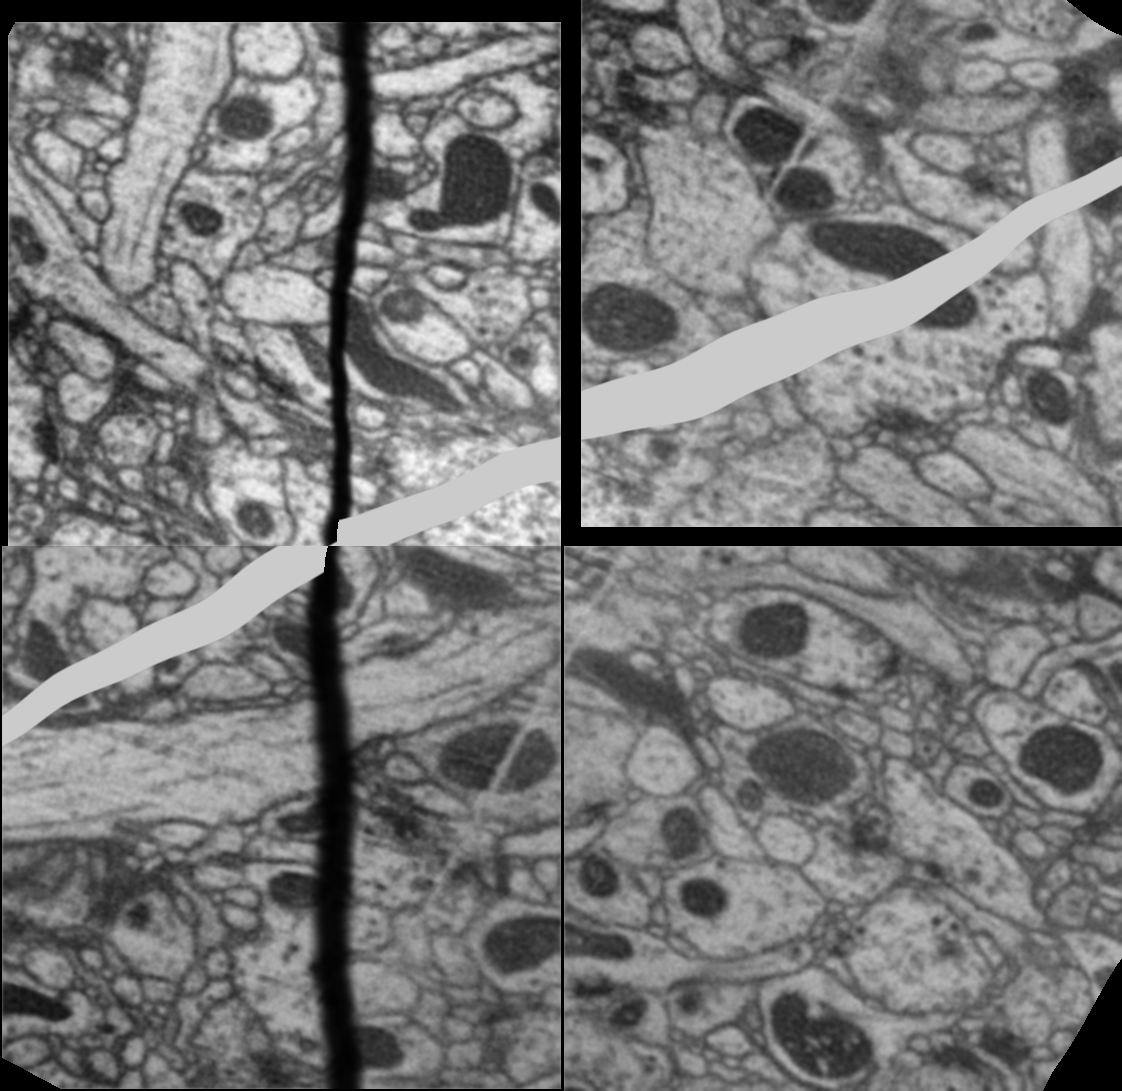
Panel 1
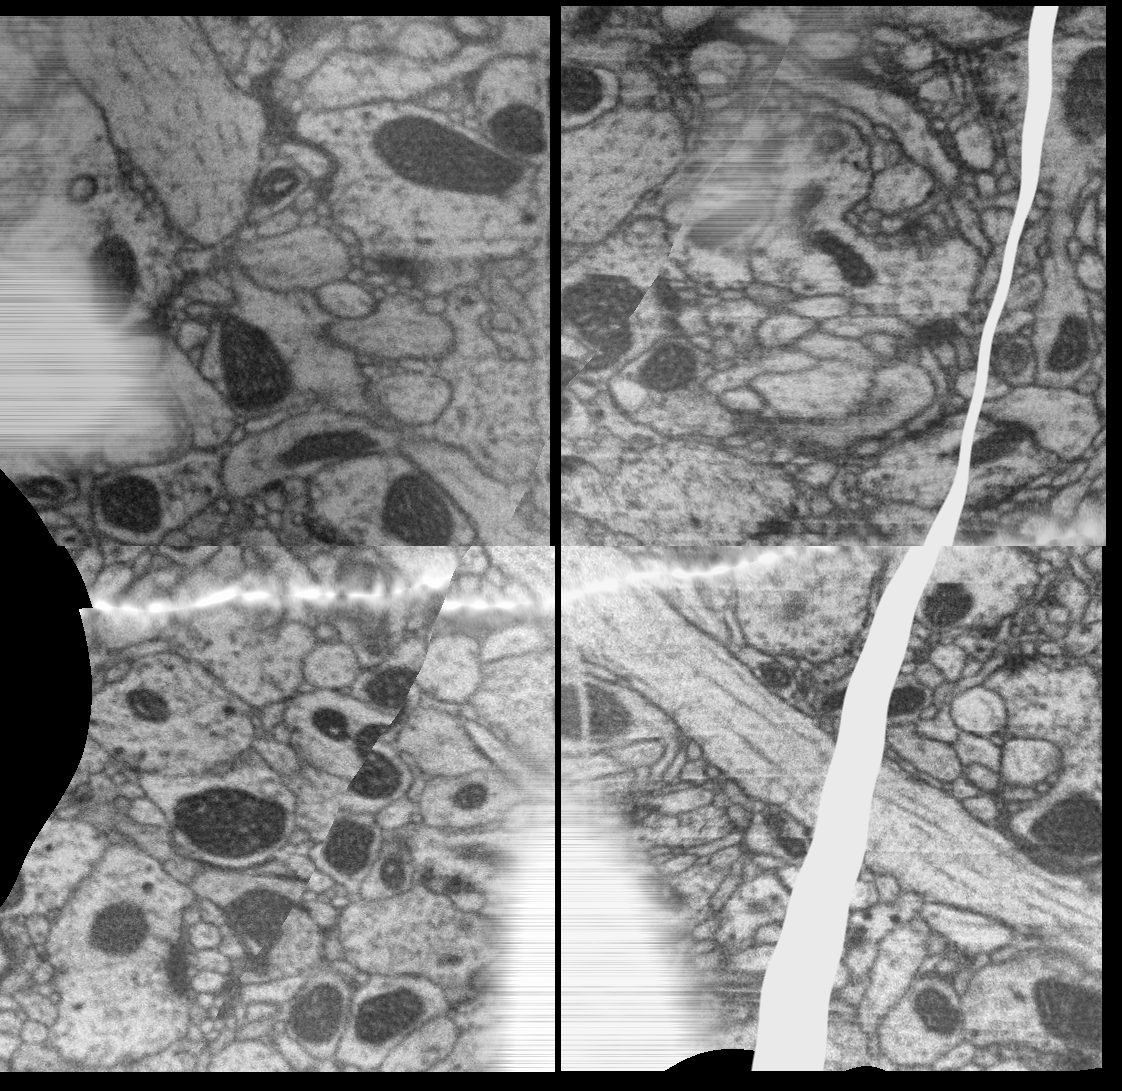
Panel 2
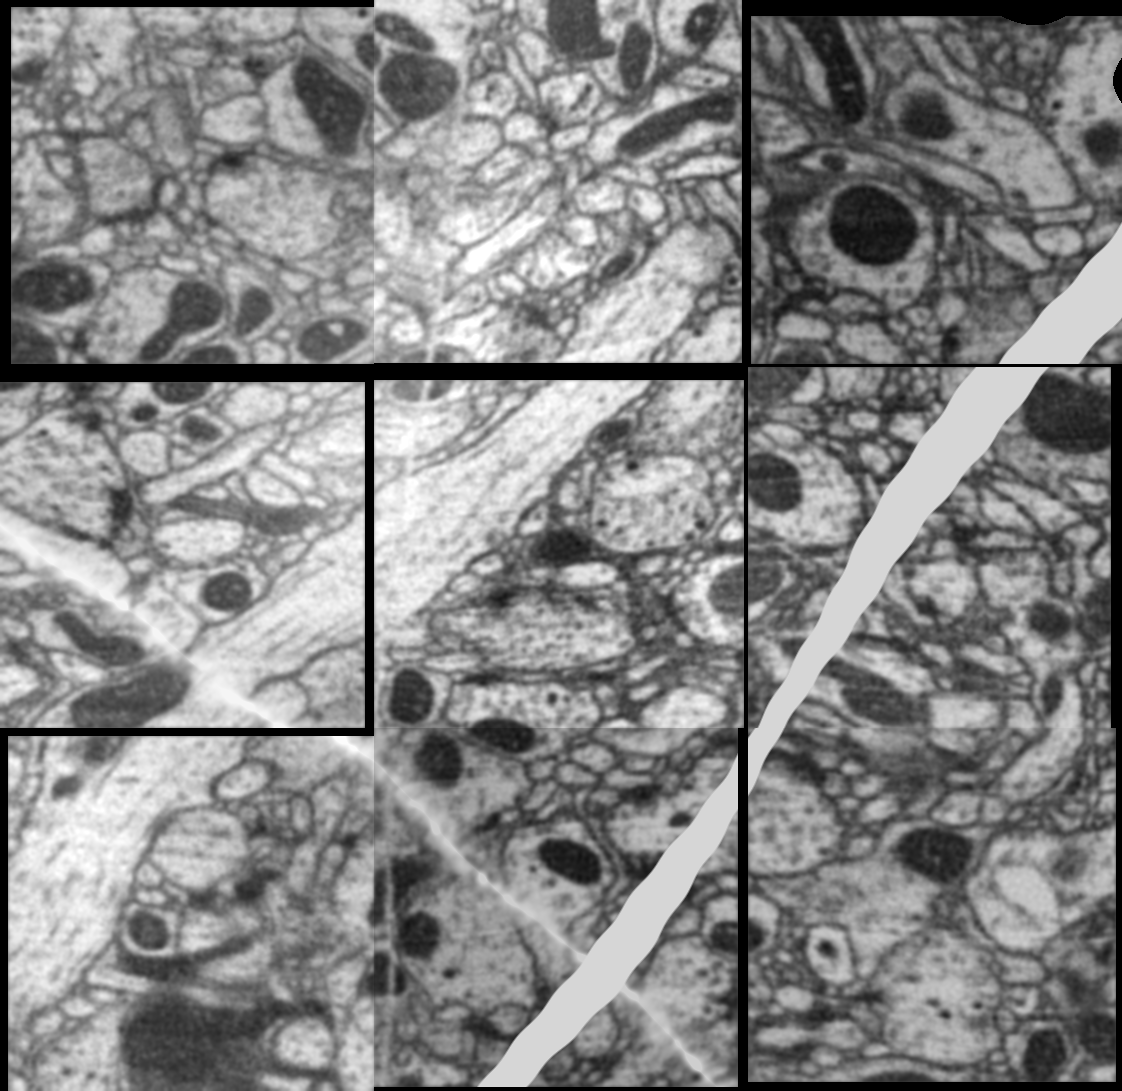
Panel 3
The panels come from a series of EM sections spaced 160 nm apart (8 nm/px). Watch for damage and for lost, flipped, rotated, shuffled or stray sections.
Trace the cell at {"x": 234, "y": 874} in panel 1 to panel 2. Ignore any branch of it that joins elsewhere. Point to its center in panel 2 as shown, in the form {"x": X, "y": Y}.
{"x": 901, "y": 953}

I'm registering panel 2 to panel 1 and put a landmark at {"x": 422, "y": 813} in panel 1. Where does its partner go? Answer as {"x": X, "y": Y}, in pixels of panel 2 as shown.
{"x": 628, "y": 783}

